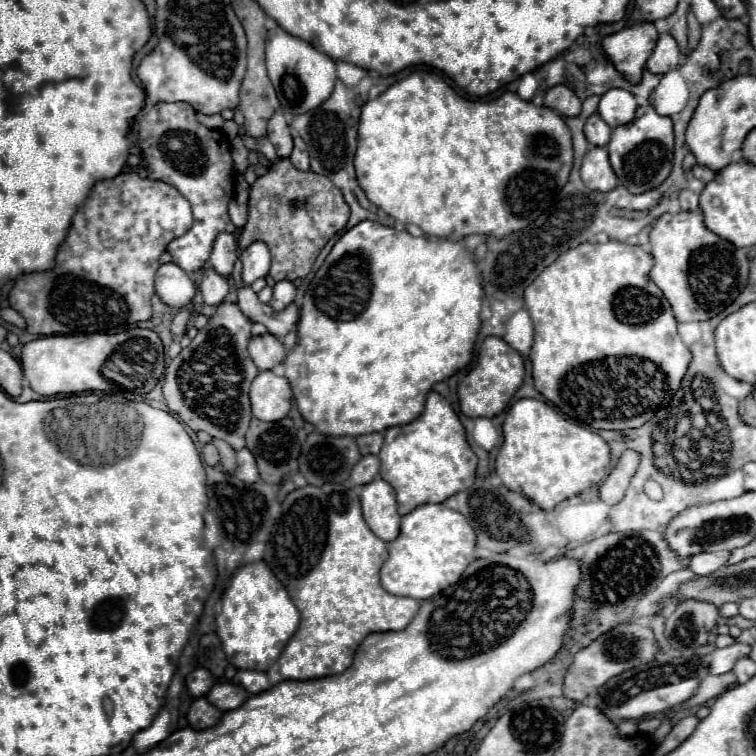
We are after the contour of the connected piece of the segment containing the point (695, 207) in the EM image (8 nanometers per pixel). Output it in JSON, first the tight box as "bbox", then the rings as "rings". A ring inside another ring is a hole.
{"bbox":[679,189,699,211],"rings":[[[685,189],[679,193],[679,201],[681,201],[681,209],[683,211],[699,211],[699,195]]]}

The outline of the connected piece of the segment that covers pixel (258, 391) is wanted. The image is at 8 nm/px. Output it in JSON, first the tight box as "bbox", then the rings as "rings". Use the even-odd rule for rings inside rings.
{"bbox":[249,371,291,421],"rings":[[[261,371],[249,389],[251,411],[259,421],[279,421],[291,409],[291,387],[285,377]]]}

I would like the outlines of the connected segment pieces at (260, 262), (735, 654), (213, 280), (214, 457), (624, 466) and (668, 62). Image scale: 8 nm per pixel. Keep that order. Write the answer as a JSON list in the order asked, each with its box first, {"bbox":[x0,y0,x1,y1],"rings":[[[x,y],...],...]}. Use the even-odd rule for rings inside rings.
[{"bbox":[239,241,271,285],"rings":[[[257,241],[251,247],[243,249],[239,259],[243,263],[243,283],[245,285],[251,285],[255,279],[265,277],[269,273],[271,253],[269,253],[267,245],[263,245],[261,241]]]},{"bbox":[709,643,751,675],"rings":[[[733,643],[731,647],[715,649],[709,659],[709,671],[713,675],[727,673],[733,669],[733,665],[735,665],[735,661],[739,661],[739,657],[749,657],[749,653],[751,653],[751,645],[745,645],[745,643]]]},{"bbox":[199,267,229,305],"rings":[[[205,267],[203,271],[203,281],[199,285],[199,291],[203,295],[203,301],[207,305],[219,305],[223,303],[225,295],[229,293],[229,283],[227,283],[227,277],[215,273],[215,269],[211,267]]]},{"bbox":[201,443,219,465],"rings":[[[213,443],[203,445],[201,455],[203,455],[203,461],[205,461],[207,465],[217,465],[217,463],[219,463],[219,451],[217,451],[217,447],[215,447]]]},{"bbox":[599,449,641,505],"rings":[[[627,449],[627,451],[621,453],[617,465],[611,469],[609,477],[603,481],[603,485],[599,489],[601,501],[605,501],[609,505],[615,505],[623,499],[625,489],[627,489],[631,477],[635,475],[635,471],[639,467],[639,459],[641,459],[641,455],[633,449]]]},{"bbox":[647,33,681,75],"rings":[[[667,33],[659,35],[659,41],[657,41],[657,47],[655,51],[651,53],[651,57],[647,59],[647,69],[651,73],[657,73],[657,75],[663,75],[663,73],[669,73],[671,69],[677,69],[681,63],[681,51],[675,43],[675,39]]]}]

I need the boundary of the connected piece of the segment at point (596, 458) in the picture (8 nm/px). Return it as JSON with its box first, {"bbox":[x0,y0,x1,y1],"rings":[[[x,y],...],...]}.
{"bbox":[495,399,611,511],"rings":[[[539,399],[515,401],[503,423],[503,437],[505,437],[503,445],[495,457],[495,473],[501,477],[503,485],[509,491],[523,493],[525,497],[529,497],[535,505],[539,505],[545,511],[551,511],[561,501],[575,497],[581,491],[597,485],[607,475],[607,465],[611,461],[609,445],[595,431],[589,431],[587,427],[581,427],[561,417],[545,401],[539,401]]]}

